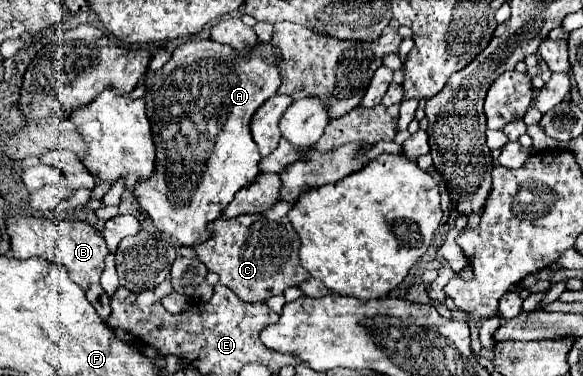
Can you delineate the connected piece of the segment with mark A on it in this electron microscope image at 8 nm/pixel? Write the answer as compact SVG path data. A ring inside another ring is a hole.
M190 38L178 46L172 58L156 74L146 76L146 110L152 124L156 144L158 170L148 182L138 182L138 204L148 212L152 224L168 234L176 246L196 246L206 242L212 234L206 230L208 222L222 216L234 194L256 180L260 152L252 142L250 120L254 112L276 94L280 74L276 64L276 50L272 44L258 44L248 58L236 54L234 48L222 46L214 40Z

